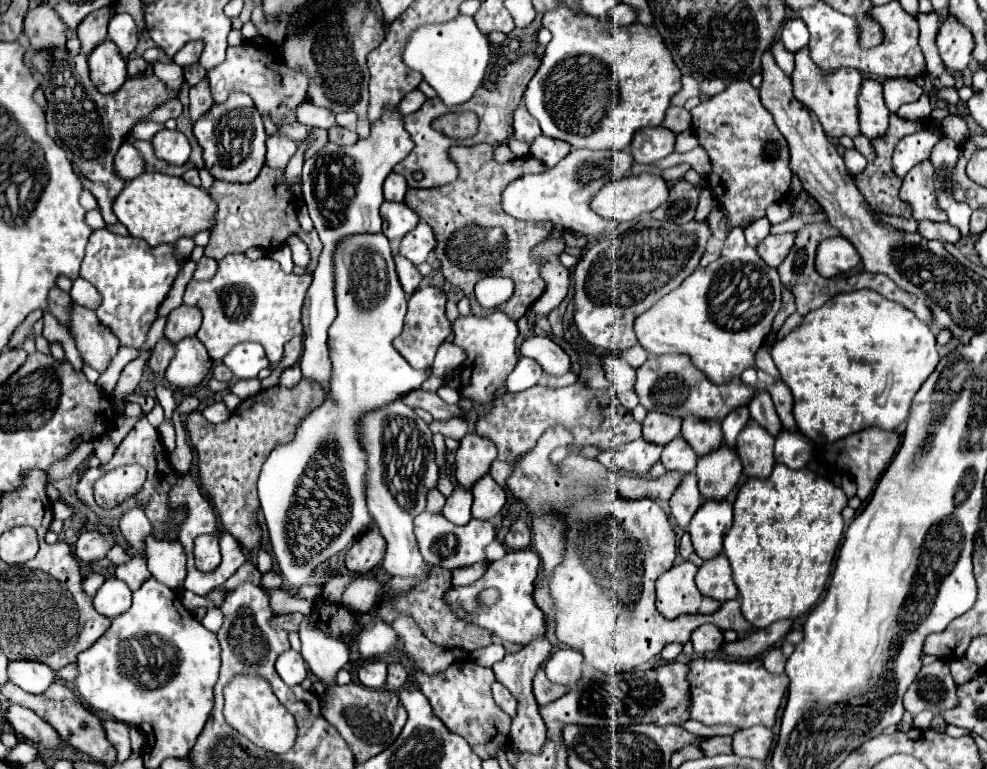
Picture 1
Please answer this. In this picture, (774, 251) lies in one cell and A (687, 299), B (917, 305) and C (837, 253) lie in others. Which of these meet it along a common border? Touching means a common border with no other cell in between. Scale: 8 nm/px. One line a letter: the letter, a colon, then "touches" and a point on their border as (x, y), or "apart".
A: touches (763, 260)
B: touches (788, 251)
C: apart

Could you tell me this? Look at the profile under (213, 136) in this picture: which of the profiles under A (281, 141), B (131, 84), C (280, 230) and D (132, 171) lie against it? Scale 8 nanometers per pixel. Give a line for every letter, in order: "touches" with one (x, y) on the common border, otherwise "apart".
A: touches (266, 149)
B: apart
C: touches (240, 182)
D: apart

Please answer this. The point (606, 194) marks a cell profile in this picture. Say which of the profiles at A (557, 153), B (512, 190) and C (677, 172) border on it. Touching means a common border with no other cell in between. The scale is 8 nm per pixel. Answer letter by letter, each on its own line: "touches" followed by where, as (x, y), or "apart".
A: apart
B: touches (597, 192)
C: touches (665, 180)

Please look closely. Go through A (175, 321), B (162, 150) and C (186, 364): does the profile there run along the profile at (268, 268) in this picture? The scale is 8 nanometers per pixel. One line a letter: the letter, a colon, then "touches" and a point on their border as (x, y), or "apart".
A: touches (201, 313)
B: apart
C: touches (205, 348)

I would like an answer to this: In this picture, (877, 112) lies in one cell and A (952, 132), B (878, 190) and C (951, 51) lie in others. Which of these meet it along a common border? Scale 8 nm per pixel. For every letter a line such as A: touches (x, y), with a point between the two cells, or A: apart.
A: apart
B: touches (885, 130)
C: apart

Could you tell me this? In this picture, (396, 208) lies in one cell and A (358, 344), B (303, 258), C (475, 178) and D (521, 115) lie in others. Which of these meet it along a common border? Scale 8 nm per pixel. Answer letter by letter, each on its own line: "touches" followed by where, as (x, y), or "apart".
A: touches (386, 237)
B: apart
C: touches (412, 209)
D: apart

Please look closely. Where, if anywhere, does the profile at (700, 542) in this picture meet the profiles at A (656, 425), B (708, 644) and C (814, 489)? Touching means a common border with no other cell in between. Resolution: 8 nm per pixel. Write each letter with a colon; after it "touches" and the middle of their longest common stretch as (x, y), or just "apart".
A: apart
B: apart
C: touches (729, 528)

